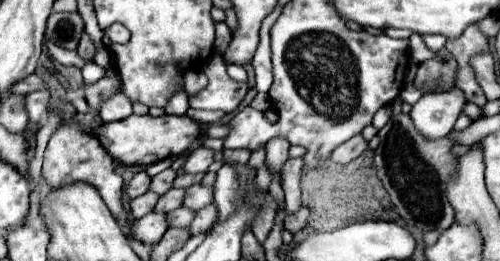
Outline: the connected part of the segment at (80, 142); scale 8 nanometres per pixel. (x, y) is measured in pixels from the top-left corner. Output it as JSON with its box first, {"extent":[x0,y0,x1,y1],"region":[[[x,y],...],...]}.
{"extent":[42,118,128,222],"region":[[[72,118],[72,120],[64,120],[56,128],[56,132],[50,136],[46,152],[44,152],[42,174],[44,174],[50,188],[58,188],[60,184],[70,184],[70,182],[76,182],[76,180],[84,180],[84,182],[96,186],[102,200],[106,202],[106,206],[114,214],[114,218],[118,222],[126,222],[128,214],[124,212],[122,202],[120,202],[122,178],[114,172],[112,164],[114,164],[112,156],[106,152],[106,148],[100,144],[100,140],[96,136],[92,136],[92,134],[82,132],[80,124]]]}

